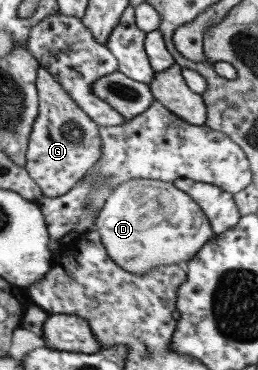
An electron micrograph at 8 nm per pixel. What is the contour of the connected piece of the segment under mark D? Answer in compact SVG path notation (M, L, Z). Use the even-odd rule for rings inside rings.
M130 178L116 186L97 213L93 228L99 233L107 256L129 274L143 274L154 266L183 265L215 235L209 218L203 214L194 199L185 194L181 186L147 178Z

